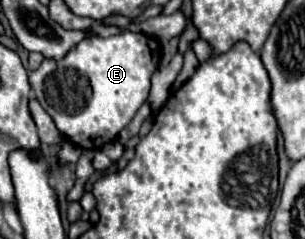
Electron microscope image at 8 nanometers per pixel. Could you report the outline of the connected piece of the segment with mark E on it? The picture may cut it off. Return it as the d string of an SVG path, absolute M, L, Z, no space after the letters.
M125 31L121 35L111 37L99 37L91 35L79 41L75 49L69 49L69 53L61 61L43 59L39 69L29 73L29 85L41 103L41 107L51 115L61 135L65 135L69 141L83 149L99 149L103 143L115 139L123 127L129 125L133 115L139 111L139 107L145 103L149 95L149 79L153 71L159 65L159 45L157 41L149 39L143 33Z

